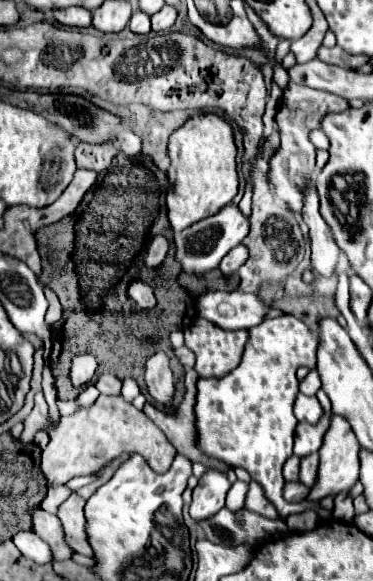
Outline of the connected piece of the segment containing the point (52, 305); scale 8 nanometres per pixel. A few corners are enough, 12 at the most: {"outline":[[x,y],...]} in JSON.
{"outline":[[43,287],[49,301],[45,323],[61,319],[61,303],[49,287]]}

